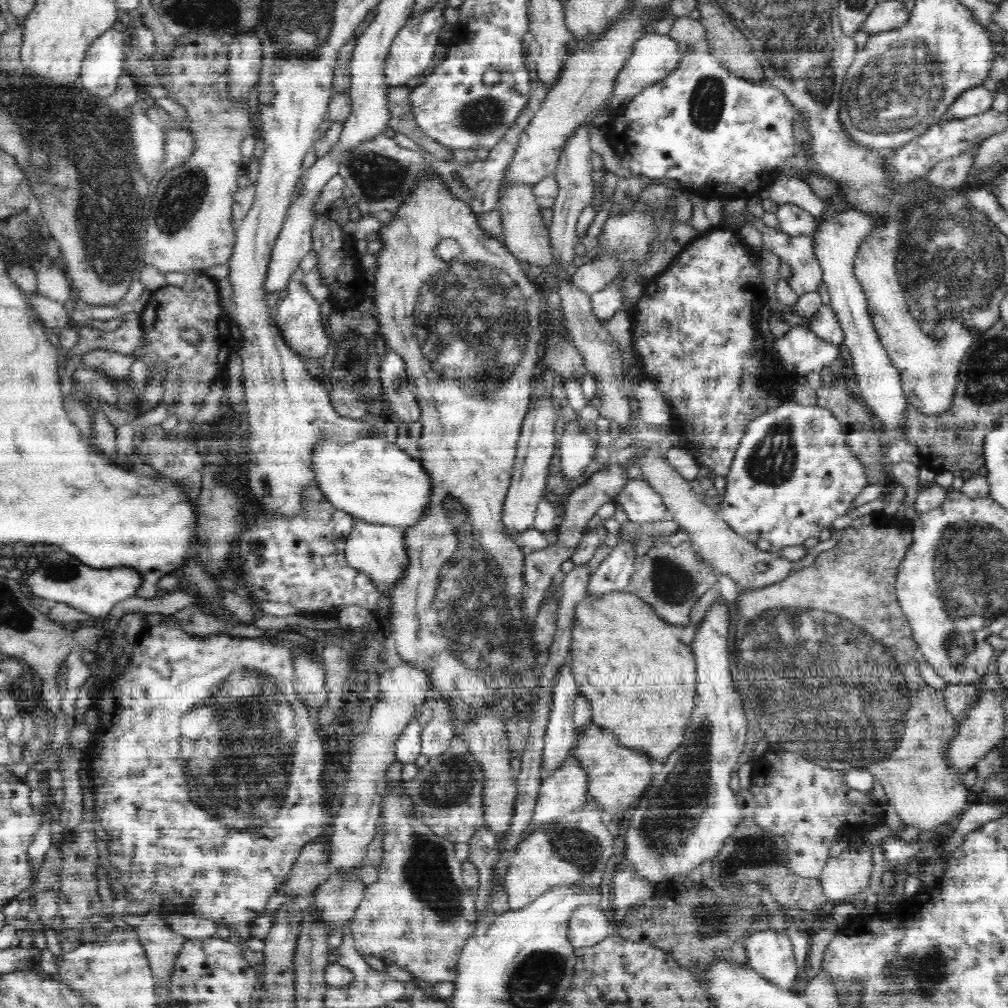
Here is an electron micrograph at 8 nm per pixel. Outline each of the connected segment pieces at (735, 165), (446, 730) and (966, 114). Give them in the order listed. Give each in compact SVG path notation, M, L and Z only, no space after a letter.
M696 50L686 52L686 56L682 58L682 62L678 64L676 71L668 74L664 80L655 83L652 87L646 88L643 92L632 98L631 102L624 104L614 110L608 124L604 125L605 135L613 147L613 152L622 160L624 164L630 168L631 173L648 176L648 178L656 180L678 180L682 190L688 194L702 196L702 198L718 198L718 200L740 199L751 197L753 192L765 189L772 180L776 180L780 166L797 152L797 138L794 133L795 120L798 114L794 106L784 97L784 94L769 83L749 82L743 80L727 68L724 68L722 62L718 58L714 58L712 54L702 54L696 56Z
M432 718L422 729L421 754L430 759L444 754L449 749L450 741L457 735L450 724Z
M982 85L970 88L951 105L948 117L964 119L982 114L992 109L995 94Z

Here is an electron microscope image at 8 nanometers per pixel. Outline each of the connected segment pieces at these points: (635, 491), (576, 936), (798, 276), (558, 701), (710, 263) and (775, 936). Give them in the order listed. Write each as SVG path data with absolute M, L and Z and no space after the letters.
M634 478L628 480L616 496L629 520L642 522L660 522L669 517L669 510L664 504L663 496L656 492L646 480Z
M599 904L584 905L572 912L567 939L574 948L592 946L611 936L612 919Z
M755 219L749 222L744 222L743 226L748 226L748 224L756 227L756 229L760 230L760 233L762 233L763 249L777 255L783 262L786 262L786 264L790 265L792 276L789 278L788 284L798 295L798 298L807 292L812 292L819 289L823 282L823 272L822 267L820 266L820 261L815 255L813 237L811 235L790 236L780 230L774 229L772 227L767 227L763 223L762 219Z
M567 661L558 670L556 684L553 684L552 707L543 750L542 775L556 772L570 756L570 750L574 748L576 727L573 718L578 694L578 684Z
M716 227L702 232L701 236L690 241L678 253L673 263L665 271L653 278L646 279L642 295L637 300L637 304L635 304L630 314L633 346L635 346L638 352L637 358L641 364L644 376L652 381L652 384L662 393L664 400L670 402L668 404L671 414L670 423L674 427L675 432L683 440L683 447L695 456L695 462L698 464L698 467L702 469L708 468L712 476L727 476L734 454L738 450L738 444L740 444L740 440L744 436L744 432L746 432L746 426L752 420L756 420L760 414L764 414L764 412L780 406L782 402L791 400L789 398L791 386L794 379L799 378L798 375L792 376L792 373L784 371L782 363L772 355L772 352L770 356L766 356L765 360L757 360L753 356L753 352L756 352L754 340L756 340L756 327L760 317L760 310L762 310L762 306L767 304L768 300L766 291L762 288L764 288L764 281L762 281L762 267L760 267L758 253L755 253L750 247L744 245L744 241L742 241L742 237L738 232L728 228Z
M774 920L768 929L745 938L747 963L762 977L788 991L795 991L797 967L792 942L785 929Z

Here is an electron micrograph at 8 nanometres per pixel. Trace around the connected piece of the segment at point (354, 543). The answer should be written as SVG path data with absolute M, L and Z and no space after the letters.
M359 519L355 521L353 531L345 544L348 565L362 575L370 576L370 581L378 591L382 591L382 596L390 595L390 591L396 589L409 568L409 557L404 545L404 530L405 528L385 524L370 524Z

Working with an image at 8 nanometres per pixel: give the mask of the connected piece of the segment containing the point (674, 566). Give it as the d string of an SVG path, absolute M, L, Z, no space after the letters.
M682 528L658 540L646 551L642 565L630 578L630 590L651 605L656 614L669 624L685 628L691 624L690 610L718 583L717 573L699 555L697 546Z

